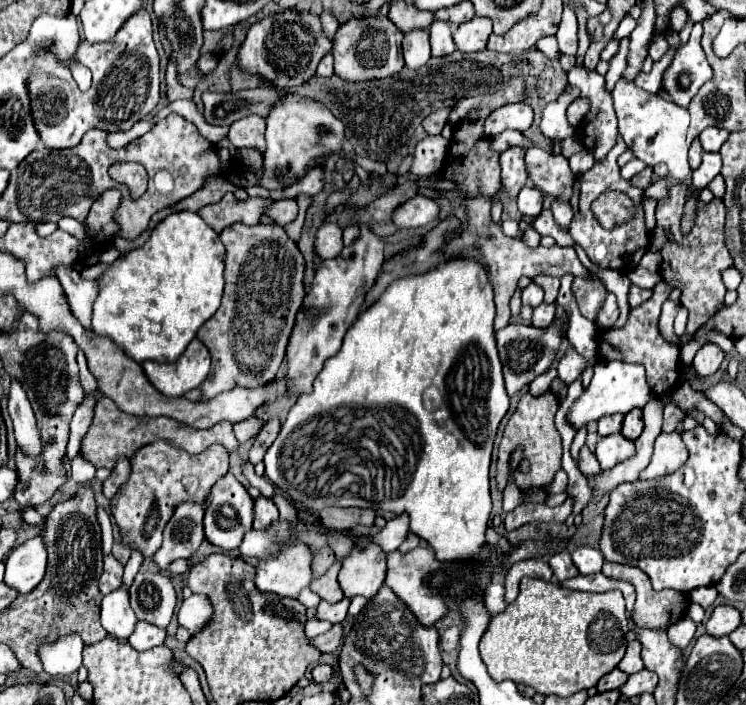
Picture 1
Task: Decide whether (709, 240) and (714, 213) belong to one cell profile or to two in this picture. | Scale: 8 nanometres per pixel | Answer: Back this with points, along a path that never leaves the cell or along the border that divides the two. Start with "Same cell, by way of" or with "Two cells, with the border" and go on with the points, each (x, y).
Same cell, by way of (711, 227)

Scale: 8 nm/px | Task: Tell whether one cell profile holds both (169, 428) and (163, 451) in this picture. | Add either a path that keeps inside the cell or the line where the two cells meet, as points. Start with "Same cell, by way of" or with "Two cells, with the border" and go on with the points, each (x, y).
Two cells, with the border (130, 460), (134, 458), (134, 455), (139, 450), (142, 450), (142, 447), (151, 445), (159, 440), (168, 440), (191, 454), (198, 454), (204, 451)

